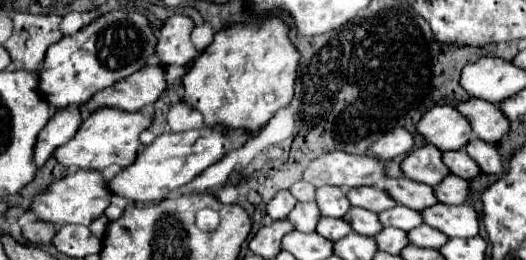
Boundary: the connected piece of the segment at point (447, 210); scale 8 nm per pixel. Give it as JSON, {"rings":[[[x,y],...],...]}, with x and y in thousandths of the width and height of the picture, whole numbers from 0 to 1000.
{"rings":[[[831,781],[804,812],[812,865],[842,888],[854,912],[903,912],[911,904],[911,819],[895,788],[846,788]]]}

